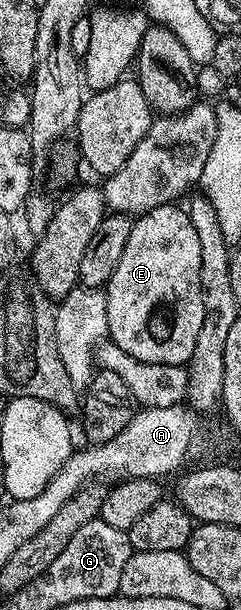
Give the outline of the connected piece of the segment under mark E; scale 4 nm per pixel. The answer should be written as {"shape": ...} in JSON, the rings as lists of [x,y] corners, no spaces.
{"shape":[[[177,203],[160,205],[134,220],[127,247],[123,247],[123,259],[119,259],[115,275],[111,275],[108,285],[103,289],[107,307],[108,340],[143,363],[185,365],[191,359],[191,351],[195,351],[195,338],[199,336],[199,327],[203,324],[199,235],[195,233],[188,212],[179,206]]]}

